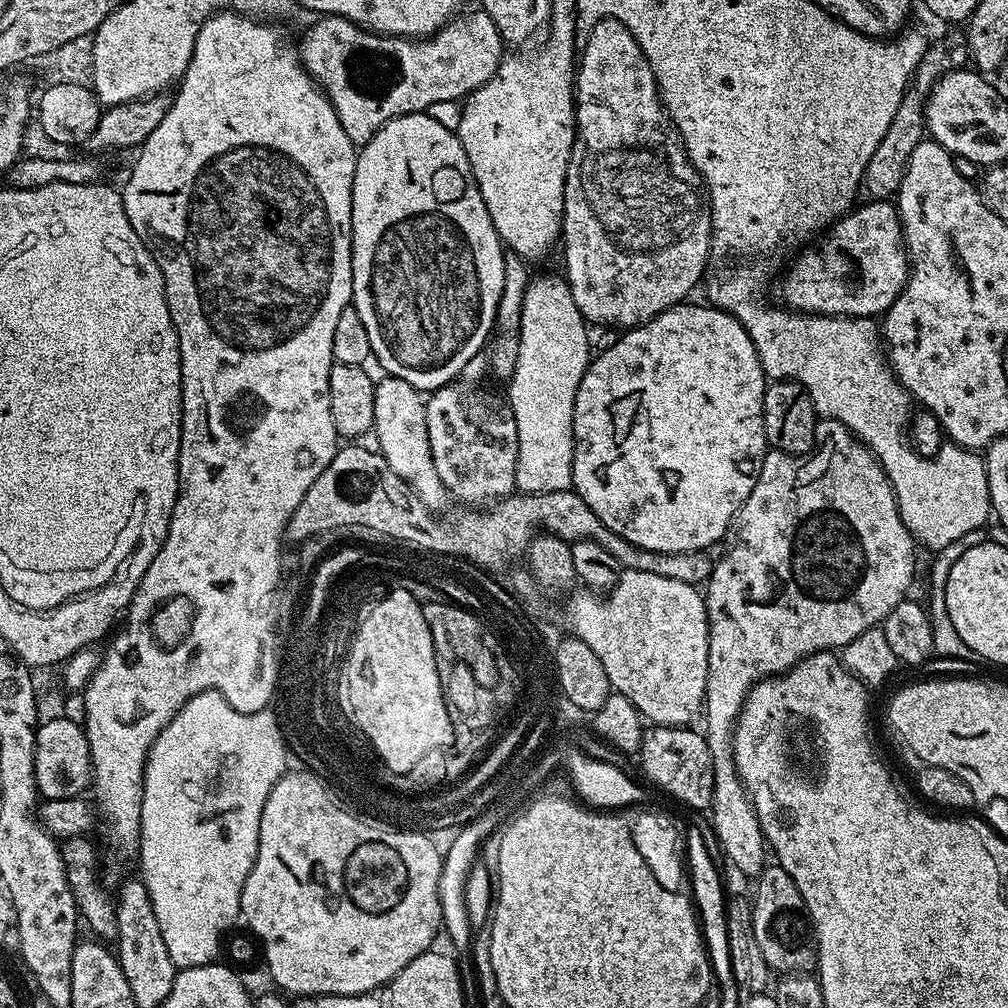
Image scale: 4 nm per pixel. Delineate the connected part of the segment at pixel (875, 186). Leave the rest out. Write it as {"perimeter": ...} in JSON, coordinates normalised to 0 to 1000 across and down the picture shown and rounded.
{"perimeter":[[[937,40],[934,44],[926,43],[909,66],[907,85],[898,91],[895,101],[891,105],[891,113],[883,121],[883,129],[879,129],[879,137],[871,141],[871,149],[863,153],[863,161],[857,170],[855,180],[856,189],[867,198],[880,198],[888,195],[893,189],[893,182],[899,173],[899,165],[903,153],[907,153],[909,146],[919,137],[918,128],[918,98],[924,88],[940,71],[955,68],[961,59],[959,47],[948,40]]]}

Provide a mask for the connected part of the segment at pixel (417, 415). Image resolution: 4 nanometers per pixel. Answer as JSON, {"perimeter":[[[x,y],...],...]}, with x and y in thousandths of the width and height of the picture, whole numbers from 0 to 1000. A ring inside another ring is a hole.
{"perimeter":[[[378,372],[371,387],[371,434],[377,441],[375,447],[383,454],[387,466],[395,470],[409,484],[409,488],[431,510],[437,510],[446,492],[436,476],[428,454],[427,436],[423,425],[422,394],[418,386],[407,383],[394,373]]]}

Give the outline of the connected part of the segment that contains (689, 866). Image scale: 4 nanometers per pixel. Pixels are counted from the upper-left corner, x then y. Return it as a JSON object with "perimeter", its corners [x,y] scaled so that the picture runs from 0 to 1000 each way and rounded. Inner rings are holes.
{"perimeter":[[[689,817],[684,818],[679,827],[680,856],[685,878],[685,887],[692,906],[695,918],[695,928],[706,958],[707,969],[717,984],[724,988],[730,984],[727,960],[724,958],[723,928],[720,927],[719,899],[721,897],[720,884],[712,864],[713,860],[702,847],[696,825]],[[687,881],[687,885],[686,885]]]}

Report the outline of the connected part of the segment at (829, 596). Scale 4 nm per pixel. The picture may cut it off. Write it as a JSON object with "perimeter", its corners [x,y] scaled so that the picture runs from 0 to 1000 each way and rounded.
{"perimeter":[[[814,416],[810,422],[810,440],[806,443],[806,447],[799,450],[799,452],[785,452],[779,448],[769,446],[759,448],[756,466],[752,470],[752,478],[748,478],[748,486],[744,486],[744,494],[740,494],[740,498],[736,498],[736,502],[730,507],[730,513],[726,515],[726,520],[722,524],[720,539],[717,544],[718,553],[707,559],[706,569],[700,576],[702,672],[700,673],[700,685],[698,686],[696,715],[698,714],[699,720],[697,719],[697,721],[700,723],[702,739],[710,757],[710,775],[708,776],[708,788],[706,789],[704,814],[717,845],[717,852],[722,857],[723,855],[726,856],[736,868],[750,871],[760,860],[760,852],[758,853],[760,834],[754,813],[750,811],[750,805],[746,799],[746,791],[739,784],[728,757],[728,723],[734,713],[734,705],[740,696],[742,686],[756,675],[781,667],[793,655],[798,655],[810,647],[836,645],[847,633],[851,633],[851,629],[870,622],[883,609],[883,605],[887,605],[887,601],[894,599],[902,590],[901,582],[905,579],[905,566],[909,563],[909,544],[911,545],[911,540],[910,537],[905,535],[905,529],[895,518],[885,480],[881,476],[881,471],[875,466],[873,459],[869,457],[867,449],[842,425],[835,423],[835,419]]]}

